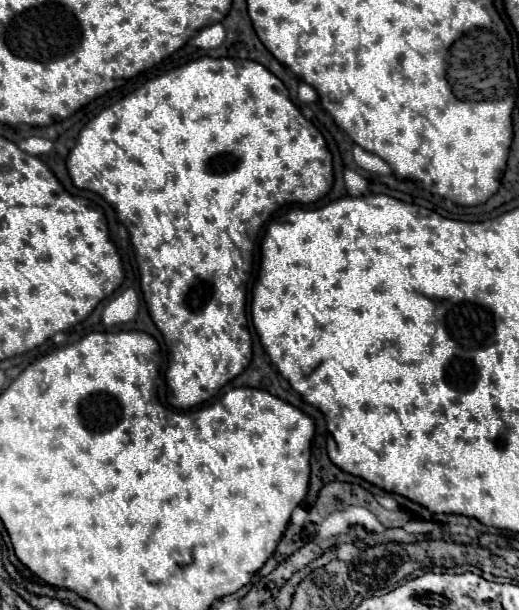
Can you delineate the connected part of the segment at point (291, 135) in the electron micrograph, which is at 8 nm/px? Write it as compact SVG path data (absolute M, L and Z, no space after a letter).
M202 57L202 59L196 59L182 67L176 67L172 71L144 83L140 89L132 91L130 95L120 99L112 107L104 109L98 117L94 117L80 131L78 143L70 151L66 165L68 165L68 173L74 181L74 185L102 195L116 209L118 219L130 231L130 239L136 249L136 261L140 267L142 293L144 293L148 311L150 311L154 323L158 325L158 329L164 333L164 339L168 345L170 363L168 363L168 371L166 371L166 383L172 391L172 397L168 397L170 405L174 405L178 409L190 410L211 401L228 382L246 369L246 365L252 359L252 337L250 337L248 319L246 319L246 285L248 285L250 271L254 265L252 251L254 251L254 241L256 241L260 229L280 207L290 205L290 203L300 203L300 205L316 203L330 191L330 187L334 183L332 153L326 147L324 135L312 123L308 123L308 119L292 103L286 85L274 73L270 73L264 65L250 61L250 59Z

